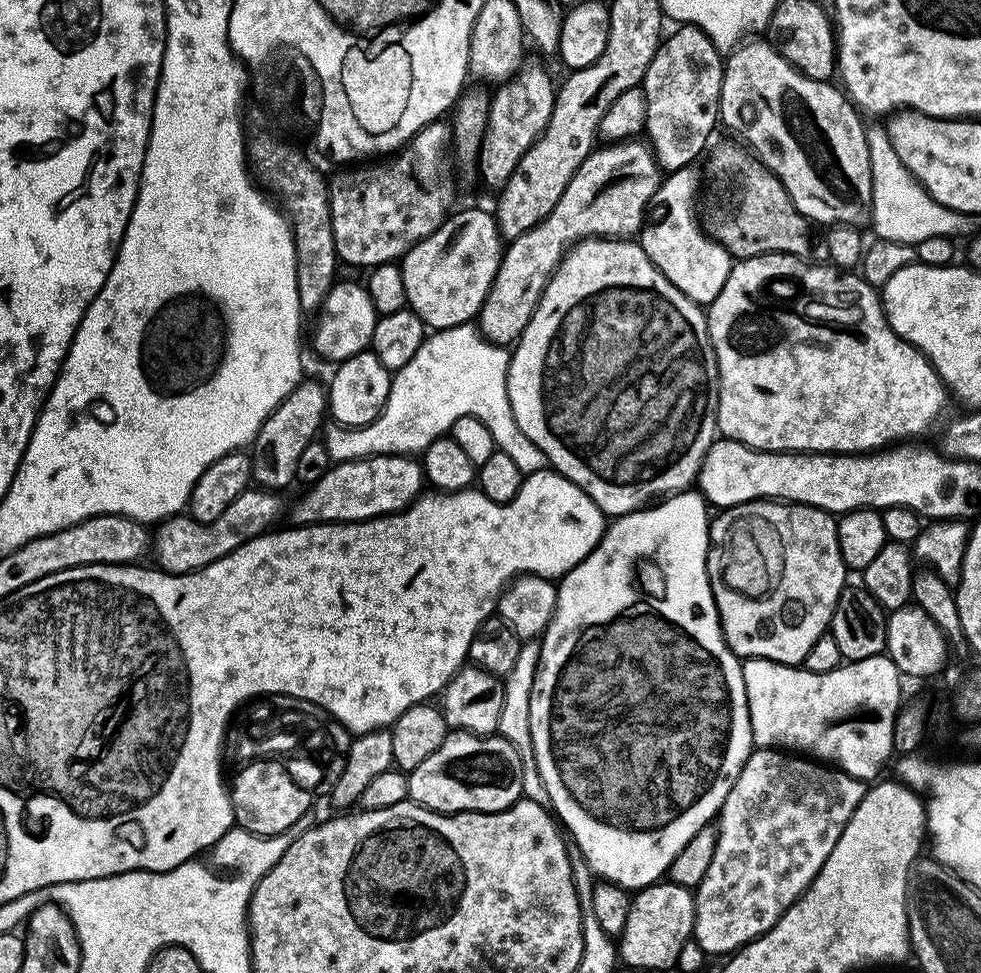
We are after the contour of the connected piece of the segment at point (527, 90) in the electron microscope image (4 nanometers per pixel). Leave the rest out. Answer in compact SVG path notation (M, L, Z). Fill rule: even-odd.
M525 59L520 69L493 91L496 93L491 93L488 127L484 129L484 141L480 144L478 169L481 182L493 190L503 188L526 150L530 150L546 130L550 114L554 114L557 85L552 84L552 76L543 64L545 61L540 60Z

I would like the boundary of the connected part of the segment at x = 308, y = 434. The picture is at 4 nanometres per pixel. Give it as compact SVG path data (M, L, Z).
M301 379L285 395L284 401L264 420L255 440L250 445L252 478L259 487L269 490L284 490L288 483L296 480L298 457L310 442L321 435L320 427L328 412L328 394L323 383Z

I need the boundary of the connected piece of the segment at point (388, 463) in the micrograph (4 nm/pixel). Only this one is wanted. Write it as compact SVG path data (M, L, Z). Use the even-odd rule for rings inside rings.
M368 456L364 460L341 460L333 463L329 472L296 505L291 505L291 523L350 524L361 520L375 520L377 516L390 516L407 508L425 487L424 470L419 459L412 456Z

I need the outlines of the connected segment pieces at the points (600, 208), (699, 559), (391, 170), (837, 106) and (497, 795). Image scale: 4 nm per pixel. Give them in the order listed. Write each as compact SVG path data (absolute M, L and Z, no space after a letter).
M643 139L608 142L593 150L578 166L574 178L570 178L570 186L562 190L558 206L538 226L526 230L505 247L498 274L480 308L481 336L491 344L515 345L565 252L579 240L635 237L646 223L644 211L650 208L661 179L662 169Z
M685 490L669 495L667 498L661 499L651 506L645 506L637 511L628 512L624 516L615 517L615 519L605 527L604 536L600 539L600 545L598 545L586 559L582 562L578 562L578 566L571 568L559 581L556 589L556 609L552 615L552 621L548 623L548 627L544 629L542 639L540 640L540 661L536 667L534 686L530 690L530 738L534 746L536 772L540 775L540 781L544 783L544 796L550 805L551 811L554 813L555 819L562 825L563 831L567 833L570 840L570 835L572 835L573 841L571 840L571 843L574 845L574 848L574 843L576 843L576 848L584 855L585 862L600 875L599 879L604 882L618 884L625 890L639 890L648 887L649 884L657 883L657 881L663 877L660 875L662 875L663 872L665 875L665 873L671 869L674 858L688 845L690 838L694 838L694 834L698 834L702 831L709 821L711 821L708 820L711 816L713 819L713 817L719 813L720 807L724 804L726 794L734 786L734 782L738 778L742 766L748 761L749 754L754 751L752 727L750 726L750 718L748 717L748 699L746 698L742 660L741 657L735 656L735 654L729 650L728 644L724 641L724 631L720 628L720 615L718 614L716 603L712 597L712 587L708 581L708 525L710 523L708 511L710 511L709 505L706 503L705 497L701 495L699 491Z
M433 122L426 125L422 130L418 130L415 138L409 140L408 143L395 154L389 154L377 159L375 162L364 162L359 166L341 167L339 169L340 173L338 173L336 177L331 177L331 179L328 180L328 201L330 202L330 214L332 215L332 225L334 226L334 246L336 247L337 257L339 257L343 263L345 260L346 263L353 264L356 268L371 270L377 268L380 264L391 264L399 261L417 242L430 238L430 234L434 234L434 230L438 230L444 225L445 220L448 219L450 213L453 211L454 205L452 205L452 199L456 196L456 184L452 181L452 168L448 165L452 134L453 131L447 123Z
M748 38L739 46L727 53L724 60L724 77L722 78L722 90L720 91L720 118L719 123L724 124L733 132L733 137L739 138L750 149L753 156L757 160L761 160L764 165L772 171L775 176L780 179L782 186L786 186L786 190L790 194L790 198L794 202L794 206L809 221L824 224L823 226L835 226L838 224L850 224L853 226L864 226L869 223L872 215L872 175L870 174L870 150L868 149L868 133L866 131L865 121L862 119L861 113L855 104L848 99L847 95L835 83L826 80L815 80L814 78L806 78L806 74L802 74L790 62L786 62L786 58L782 58L782 54L778 54L778 50L771 42L764 38Z
M459 730L449 731L448 736L442 742L442 746L438 746L438 750L434 750L434 754L430 754L430 758L426 758L426 762L422 762L413 772L407 773L408 777L408 800L414 804L420 804L423 808L429 808L431 812L501 812L504 808L516 803L517 800L524 796L524 765L520 763L520 755L518 750L509 740L505 740L499 734L490 736L475 736L472 732L462 732Z

